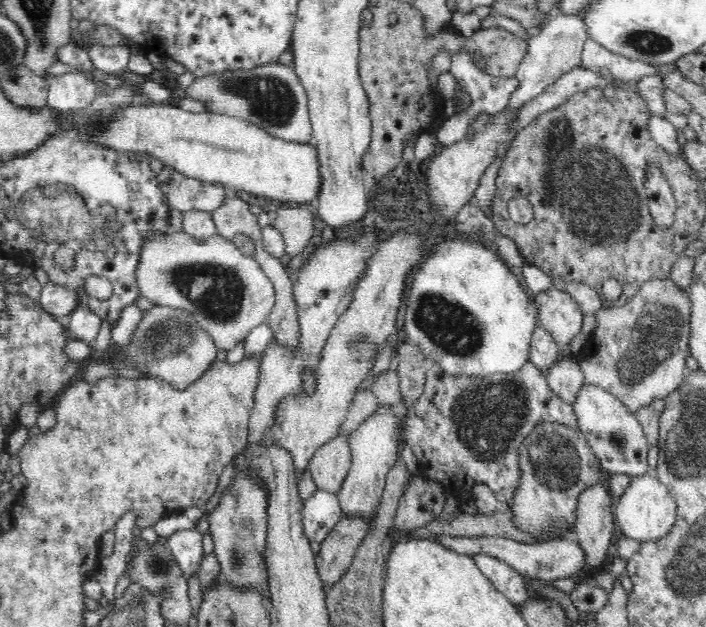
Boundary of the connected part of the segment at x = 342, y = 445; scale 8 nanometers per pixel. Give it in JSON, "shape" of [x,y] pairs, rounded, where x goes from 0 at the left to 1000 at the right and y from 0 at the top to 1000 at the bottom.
{"shape":[[[473,694],[458,705],[435,734],[433,746],[450,778],[479,785],[497,742],[497,718],[490,697]]]}

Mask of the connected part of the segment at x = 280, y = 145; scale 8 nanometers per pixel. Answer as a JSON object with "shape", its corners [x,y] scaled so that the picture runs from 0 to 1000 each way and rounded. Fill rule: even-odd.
{"shape":[[[205,159],[167,174],[154,207],[139,219],[164,238],[211,241],[234,263],[244,263],[276,285],[312,290],[415,327],[445,324],[450,300],[445,231],[399,223],[343,187],[269,180]]]}

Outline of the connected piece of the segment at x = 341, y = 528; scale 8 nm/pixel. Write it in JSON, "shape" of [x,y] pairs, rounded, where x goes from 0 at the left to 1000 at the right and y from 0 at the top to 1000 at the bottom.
{"shape":[[[482,826],[475,841],[458,855],[452,864],[450,880],[443,882],[445,903],[458,935],[473,935],[490,915],[521,841],[521,836],[511,836],[506,829],[496,831],[492,826]]]}

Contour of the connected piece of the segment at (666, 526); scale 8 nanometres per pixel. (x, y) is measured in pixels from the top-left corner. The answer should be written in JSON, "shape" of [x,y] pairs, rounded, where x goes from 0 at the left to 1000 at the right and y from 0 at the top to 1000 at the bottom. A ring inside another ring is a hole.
{"shape":[[[921,751],[907,759],[891,761],[891,772],[887,781],[877,788],[875,801],[867,807],[865,818],[868,833],[887,856],[911,864],[943,855],[962,823],[959,813],[959,801]]]}

